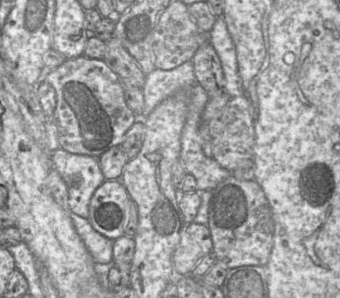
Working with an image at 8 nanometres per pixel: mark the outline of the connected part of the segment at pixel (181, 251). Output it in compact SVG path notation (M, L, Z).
M188 223L173 253L175 273L190 275L196 264L211 252L213 252L213 241L208 225Z

